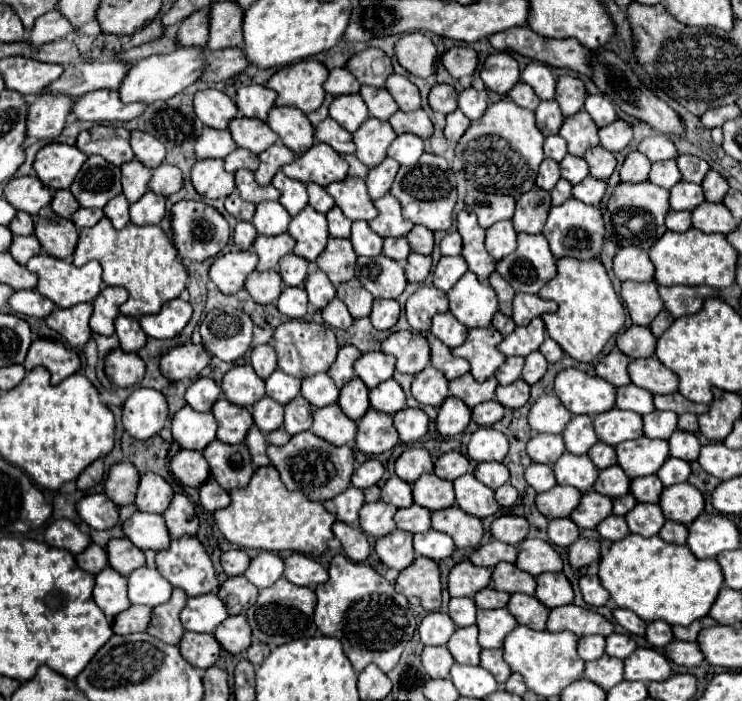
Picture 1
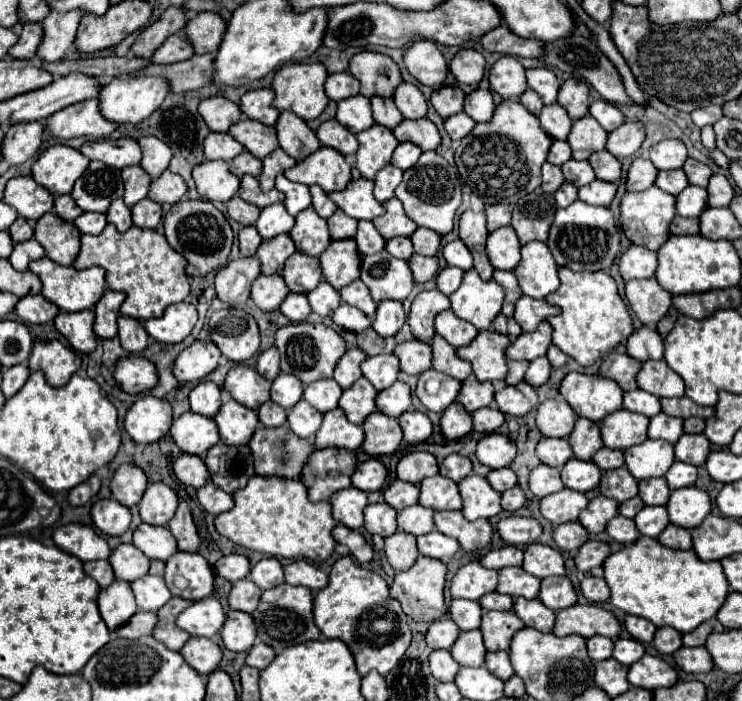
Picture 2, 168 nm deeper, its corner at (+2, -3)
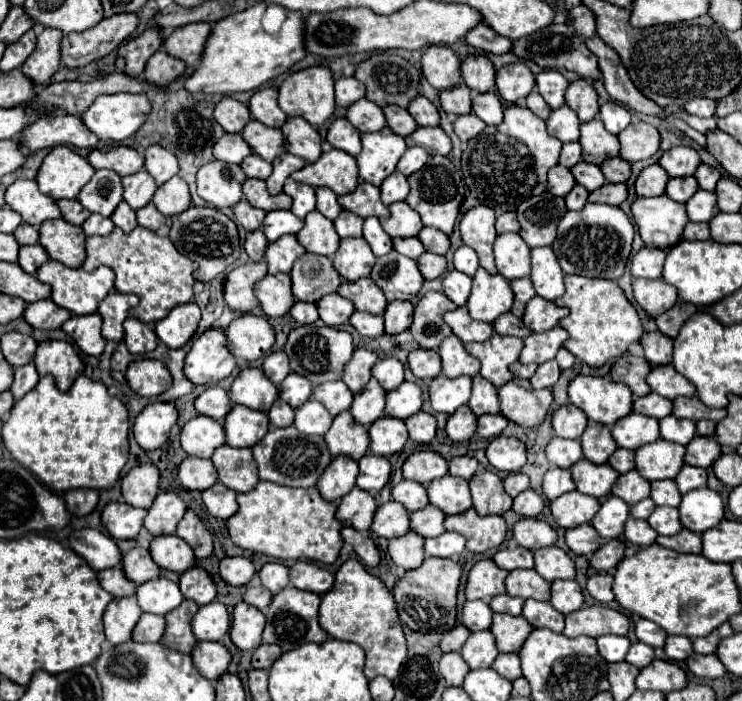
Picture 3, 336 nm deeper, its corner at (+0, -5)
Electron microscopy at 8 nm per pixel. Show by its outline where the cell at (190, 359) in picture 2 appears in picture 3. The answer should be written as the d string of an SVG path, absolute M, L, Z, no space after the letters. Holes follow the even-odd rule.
M208 328L194 340L192 350L186 356L184 374L192 384L202 386L228 378L234 368L236 358L228 350L224 330Z

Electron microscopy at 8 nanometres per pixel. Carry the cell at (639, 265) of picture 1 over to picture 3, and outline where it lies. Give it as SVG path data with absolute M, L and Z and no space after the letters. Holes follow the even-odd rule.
M646 246L632 258L632 276L634 278L660 278L664 260L666 260L664 250Z

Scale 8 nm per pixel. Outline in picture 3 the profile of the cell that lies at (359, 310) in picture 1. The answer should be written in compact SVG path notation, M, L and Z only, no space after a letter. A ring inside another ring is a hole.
M360 278L356 284L360 286L360 292L348 294L348 300L354 302L356 310L364 310L370 314L384 314L388 300L384 298L384 292L372 282L372 278Z

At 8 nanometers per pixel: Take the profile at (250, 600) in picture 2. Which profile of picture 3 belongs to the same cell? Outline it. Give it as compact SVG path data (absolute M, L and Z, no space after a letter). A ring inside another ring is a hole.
M250 586L246 588L246 594L244 594L244 602L256 606L258 610L264 610L270 602L272 602L272 592L266 590L264 586Z

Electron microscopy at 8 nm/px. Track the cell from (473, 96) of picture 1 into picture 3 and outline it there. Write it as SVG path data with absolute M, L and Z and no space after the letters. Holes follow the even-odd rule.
M486 92L486 94L476 94L472 98L472 110L474 114L484 120L490 126L498 126L502 122L502 112L504 112L504 104L502 98L498 94Z

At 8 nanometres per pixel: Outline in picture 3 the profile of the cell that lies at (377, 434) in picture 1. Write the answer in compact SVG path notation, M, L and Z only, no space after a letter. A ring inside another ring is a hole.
M392 416L378 418L368 432L370 432L370 450L376 452L378 456L398 454L408 440L404 422Z

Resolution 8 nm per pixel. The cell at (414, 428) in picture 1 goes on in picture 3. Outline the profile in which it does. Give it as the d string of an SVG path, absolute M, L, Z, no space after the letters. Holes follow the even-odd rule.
M418 412L406 420L410 440L418 444L428 444L436 436L436 418L428 412Z

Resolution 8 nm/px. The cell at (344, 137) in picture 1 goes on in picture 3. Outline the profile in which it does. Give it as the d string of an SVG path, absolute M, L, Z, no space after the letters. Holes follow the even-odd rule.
M338 118L334 120L334 124L330 126L328 130L328 136L326 140L338 148L338 150L344 150L352 156L358 156L360 154L360 132L346 120L346 118Z

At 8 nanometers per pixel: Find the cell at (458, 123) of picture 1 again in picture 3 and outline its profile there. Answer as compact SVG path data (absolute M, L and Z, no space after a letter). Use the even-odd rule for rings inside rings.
M476 114L458 116L458 120L454 122L454 132L458 134L458 138L460 138L462 142L468 142L470 138L478 136L484 128L486 128L486 124L484 124Z

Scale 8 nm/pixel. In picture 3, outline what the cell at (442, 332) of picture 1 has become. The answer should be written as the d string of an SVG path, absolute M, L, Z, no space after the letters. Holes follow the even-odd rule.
M466 306L444 314L444 320L448 322L448 326L452 326L454 336L458 336L460 342L464 342L464 344L476 342L476 340L480 342L480 340L486 340L494 334L494 326L488 322L478 322L478 320L470 318Z

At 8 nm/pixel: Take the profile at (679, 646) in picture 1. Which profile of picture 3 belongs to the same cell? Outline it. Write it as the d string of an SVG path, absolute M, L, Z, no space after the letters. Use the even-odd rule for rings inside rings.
M692 654L686 660L690 672L698 678L722 678L726 674L724 664L718 660L716 654L704 656L704 654Z

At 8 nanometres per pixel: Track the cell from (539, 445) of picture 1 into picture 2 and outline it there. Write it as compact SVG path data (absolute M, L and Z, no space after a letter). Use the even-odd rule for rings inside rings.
M545 437L536 446L536 456L546 466L562 468L562 464L566 464L566 460L572 458L572 448L566 438L554 440L554 438Z

